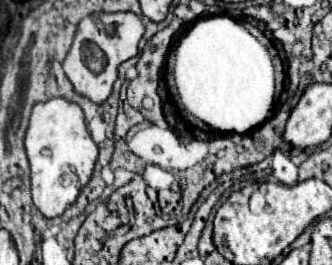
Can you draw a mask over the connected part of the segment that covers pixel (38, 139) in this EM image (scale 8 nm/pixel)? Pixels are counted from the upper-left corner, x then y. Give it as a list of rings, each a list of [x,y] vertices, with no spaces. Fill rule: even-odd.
[[[65,98],[37,102],[29,118],[25,150],[31,164],[33,204],[47,218],[61,216],[65,208],[77,200],[81,188],[89,182],[97,160],[97,144],[85,126],[81,106]]]

